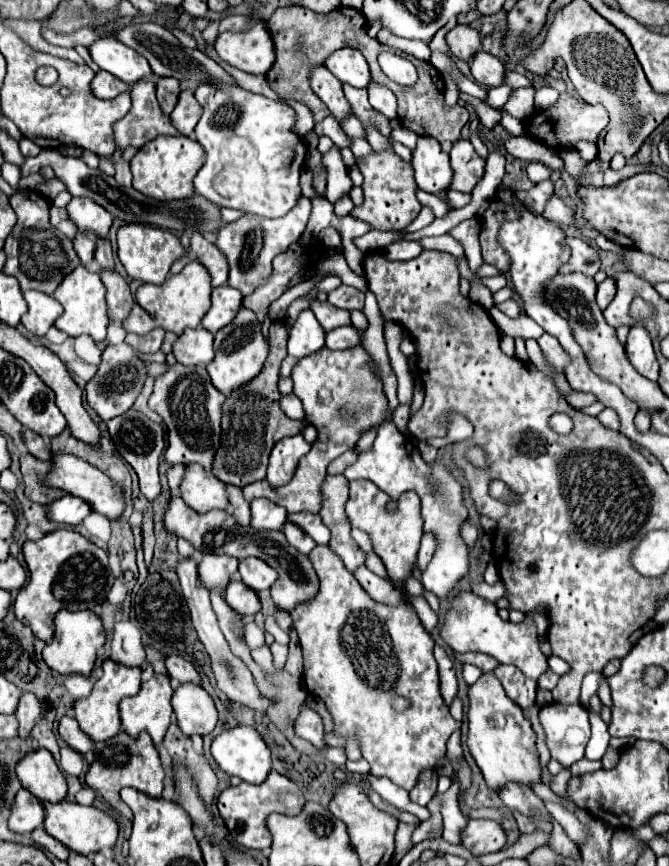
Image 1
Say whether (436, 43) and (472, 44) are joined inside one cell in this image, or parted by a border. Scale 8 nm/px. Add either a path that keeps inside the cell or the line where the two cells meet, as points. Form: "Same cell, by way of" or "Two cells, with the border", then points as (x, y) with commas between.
Two cells, with the border (450, 54), (450, 50), (446, 41), (446, 35), (447, 32), (449, 32), (449, 30), (452, 30), (452, 26)

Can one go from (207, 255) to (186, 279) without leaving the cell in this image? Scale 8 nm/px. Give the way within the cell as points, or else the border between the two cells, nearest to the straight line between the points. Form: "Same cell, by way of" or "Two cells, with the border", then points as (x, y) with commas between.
Two cells, with the border (192, 258), (199, 260), (199, 262), (203, 264), (203, 266), (206, 268), (206, 271), (209, 271), (209, 274), (212, 278), (212, 285), (214, 287)

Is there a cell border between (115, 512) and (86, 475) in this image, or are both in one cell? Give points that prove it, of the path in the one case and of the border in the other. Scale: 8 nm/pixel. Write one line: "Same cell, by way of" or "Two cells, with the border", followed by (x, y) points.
Same cell, by way of (106, 491)

